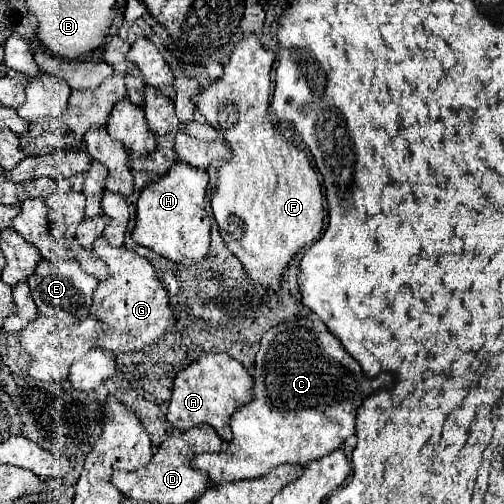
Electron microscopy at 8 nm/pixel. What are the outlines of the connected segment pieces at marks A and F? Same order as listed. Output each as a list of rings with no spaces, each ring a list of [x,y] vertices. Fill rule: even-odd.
[[[203,354],[197,362],[189,364],[177,374],[167,420],[179,430],[191,430],[199,424],[209,424],[225,442],[229,442],[229,418],[239,406],[251,402],[251,390],[253,376],[239,362],[227,354]]]
[[[249,34],[233,50],[229,62],[223,64],[225,76],[211,84],[209,88],[199,90],[199,94],[195,96],[195,104],[203,118],[211,126],[215,126],[219,134],[223,134],[233,154],[225,162],[225,166],[219,168],[217,188],[211,198],[211,208],[219,224],[221,238],[227,244],[227,248],[239,258],[251,280],[263,284],[265,288],[277,290],[281,286],[283,268],[289,266],[291,258],[305,246],[311,246],[321,236],[325,206],[320,179],[317,172],[311,168],[309,158],[289,138],[283,138],[279,130],[273,130],[273,124],[267,120],[271,66],[273,54],[261,46],[255,34]]]

